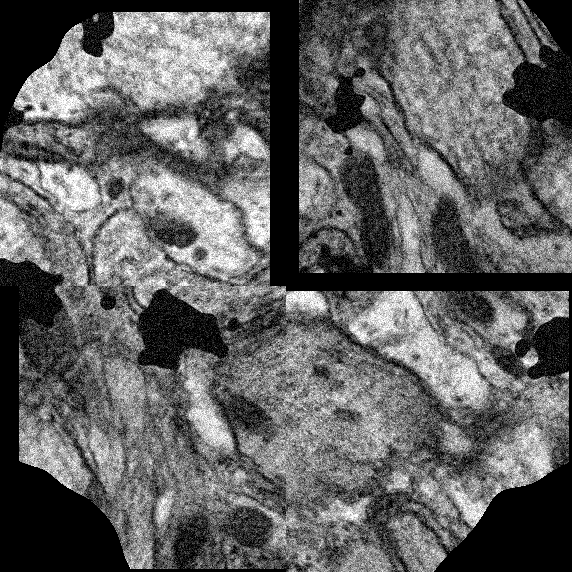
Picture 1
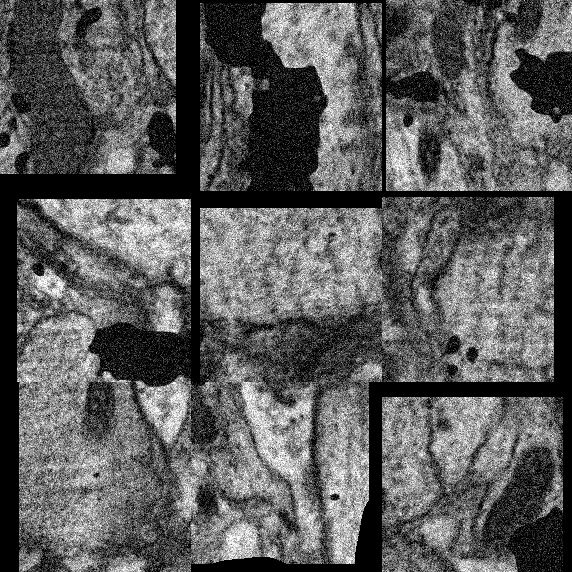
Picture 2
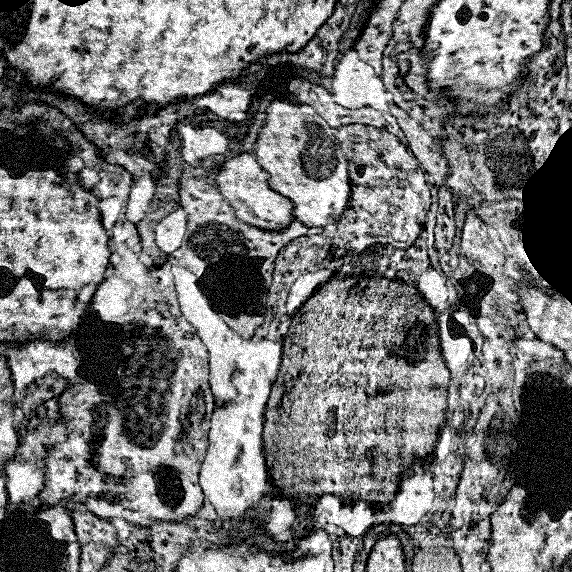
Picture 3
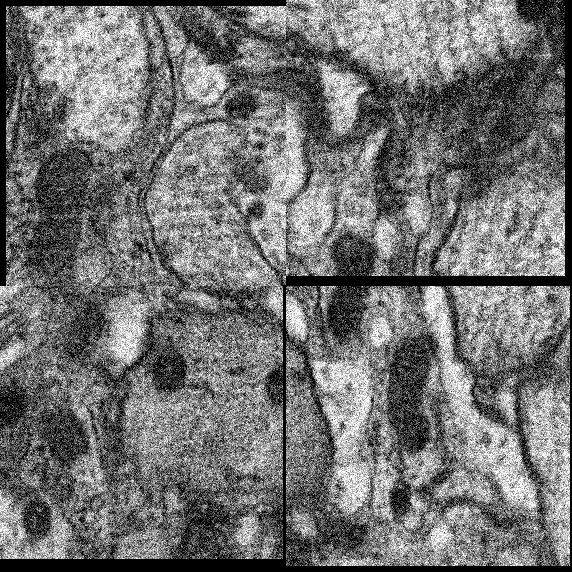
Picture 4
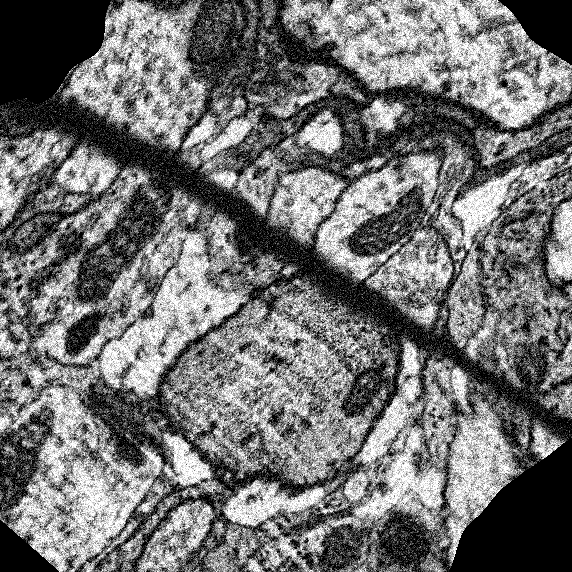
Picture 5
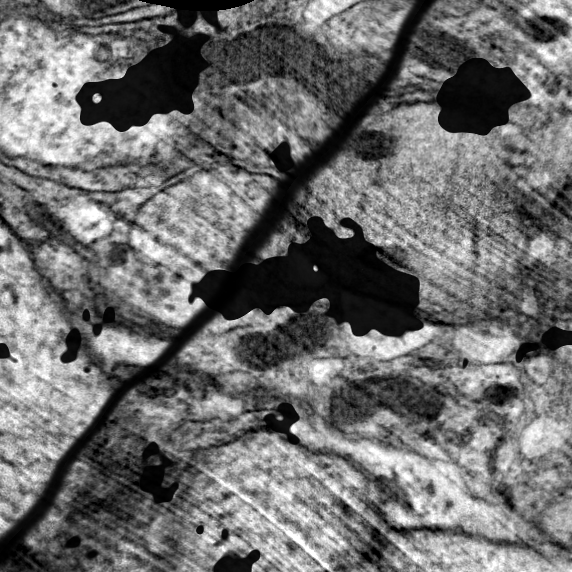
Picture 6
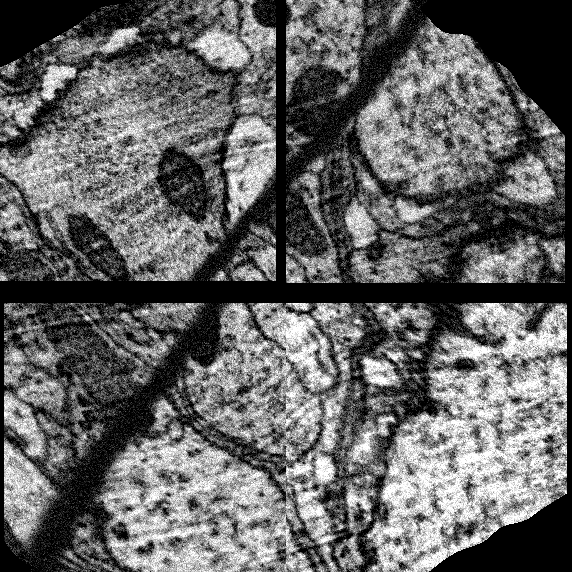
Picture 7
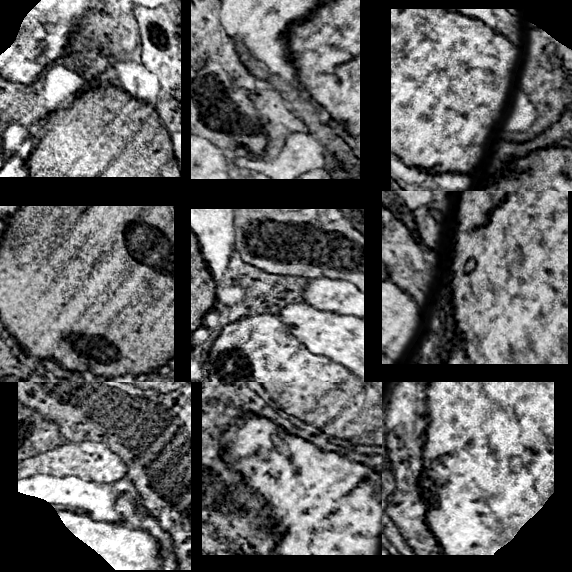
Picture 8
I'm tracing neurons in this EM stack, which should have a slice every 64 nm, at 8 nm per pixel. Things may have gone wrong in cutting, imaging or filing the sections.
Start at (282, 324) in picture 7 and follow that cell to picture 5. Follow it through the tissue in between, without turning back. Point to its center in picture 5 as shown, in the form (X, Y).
(379, 213)

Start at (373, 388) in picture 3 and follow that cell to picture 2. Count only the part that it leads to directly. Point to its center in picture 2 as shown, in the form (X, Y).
(56, 443)

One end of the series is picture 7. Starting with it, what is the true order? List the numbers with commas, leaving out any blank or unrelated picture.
7, 8, 2, 6, 4, 1, 3, 5

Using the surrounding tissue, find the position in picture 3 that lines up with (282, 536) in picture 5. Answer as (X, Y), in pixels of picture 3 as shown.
(453, 487)

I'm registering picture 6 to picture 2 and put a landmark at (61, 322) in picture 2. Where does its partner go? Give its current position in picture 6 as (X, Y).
(144, 227)

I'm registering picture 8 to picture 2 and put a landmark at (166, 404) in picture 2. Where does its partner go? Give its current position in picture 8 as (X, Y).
(199, 163)

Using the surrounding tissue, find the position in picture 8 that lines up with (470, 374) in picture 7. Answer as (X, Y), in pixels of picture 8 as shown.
(474, 272)

